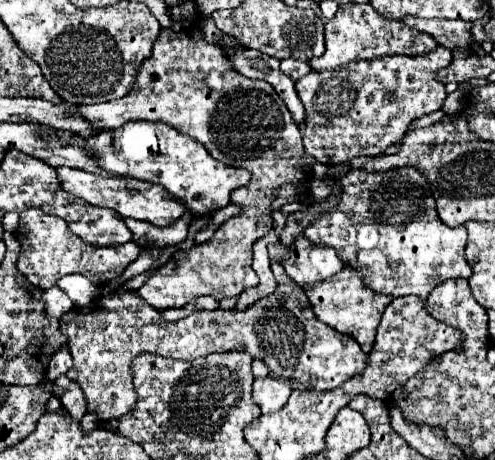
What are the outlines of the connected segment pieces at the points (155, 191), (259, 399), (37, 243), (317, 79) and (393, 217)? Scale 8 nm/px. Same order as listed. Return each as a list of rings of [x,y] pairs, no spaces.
[[[56,168],[56,170],[62,180],[62,188],[66,192],[80,196],[88,204],[112,208],[124,218],[144,220],[144,222],[164,228],[164,226],[172,226],[172,222],[180,220],[184,214],[188,214],[188,208],[184,208],[184,204],[180,204],[180,200],[172,200],[172,196],[168,196],[168,192],[164,192],[164,188],[160,188],[158,184],[148,184],[144,180],[136,180],[130,176],[104,178],[104,176],[96,176],[92,172],[74,170],[74,168]]]
[[[260,376],[254,380],[252,396],[260,406],[262,414],[280,410],[288,402],[290,394],[292,394],[292,388],[274,376]]]
[[[34,208],[20,212],[18,230],[14,232],[14,236],[22,248],[16,262],[18,270],[28,278],[28,282],[36,284],[42,290],[56,286],[56,282],[66,274],[82,274],[96,286],[104,286],[112,278],[120,276],[128,268],[128,264],[132,264],[138,258],[142,250],[136,242],[110,246],[110,248],[98,248],[98,246],[86,244],[68,228],[68,224],[62,218],[44,214]]]
[[[444,46],[424,56],[384,56],[376,60],[356,60],[340,70],[308,72],[296,82],[298,96],[306,110],[304,150],[326,166],[342,164],[354,156],[378,156],[388,146],[404,138],[410,122],[440,110],[446,98],[444,84],[436,82],[436,72],[452,62],[452,52]]]
[[[394,168],[388,172],[364,172],[364,170],[350,170],[340,180],[314,178],[308,186],[312,200],[326,200],[334,192],[340,192],[340,200],[334,208],[324,212],[308,224],[304,230],[308,240],[316,244],[332,246],[344,264],[350,264],[354,270],[364,274],[364,282],[370,290],[390,296],[420,296],[426,298],[438,284],[450,278],[470,278],[472,268],[464,258],[466,248],[466,228],[450,228],[446,226],[436,212],[436,200],[430,192],[428,180],[416,168]]]

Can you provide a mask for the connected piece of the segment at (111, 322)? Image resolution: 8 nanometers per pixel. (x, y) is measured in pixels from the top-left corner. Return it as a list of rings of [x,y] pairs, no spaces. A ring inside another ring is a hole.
[[[272,262],[272,272],[278,282],[276,292],[258,300],[244,312],[196,310],[184,320],[164,322],[160,312],[146,303],[134,310],[134,297],[141,297],[135,291],[99,296],[82,310],[66,312],[60,318],[60,330],[70,338],[68,350],[74,358],[74,366],[66,376],[78,382],[84,390],[88,412],[94,412],[100,420],[108,422],[110,418],[120,418],[132,410],[136,400],[132,360],[142,352],[176,360],[194,360],[212,352],[244,350],[252,358],[264,360],[274,376],[296,380],[304,388],[314,390],[334,390],[352,376],[358,376],[366,368],[368,356],[356,340],[318,322],[304,290],[290,280],[282,264]],[[292,298],[298,298],[298,308],[284,308]]]

